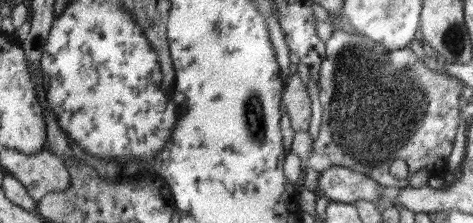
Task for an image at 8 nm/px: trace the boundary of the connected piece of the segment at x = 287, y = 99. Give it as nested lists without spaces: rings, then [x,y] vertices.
[[[298,71],[289,78],[289,82],[284,86],[281,105],[287,111],[294,131],[309,130],[312,104],[307,87],[301,82]]]

